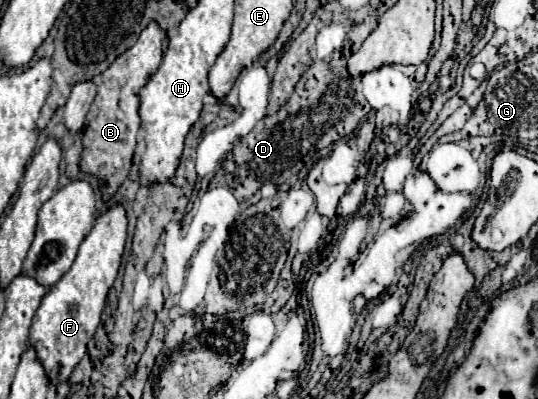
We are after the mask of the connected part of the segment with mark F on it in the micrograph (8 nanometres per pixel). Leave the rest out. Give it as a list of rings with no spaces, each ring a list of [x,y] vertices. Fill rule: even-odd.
[[[116,203],[98,215],[94,227],[80,245],[72,269],[50,287],[34,315],[30,343],[36,347],[38,359],[54,383],[62,383],[70,377],[72,369],[86,353],[86,343],[94,337],[94,331],[100,325],[108,289],[112,287],[120,267],[120,257],[126,243],[126,227],[128,219],[122,203]]]

